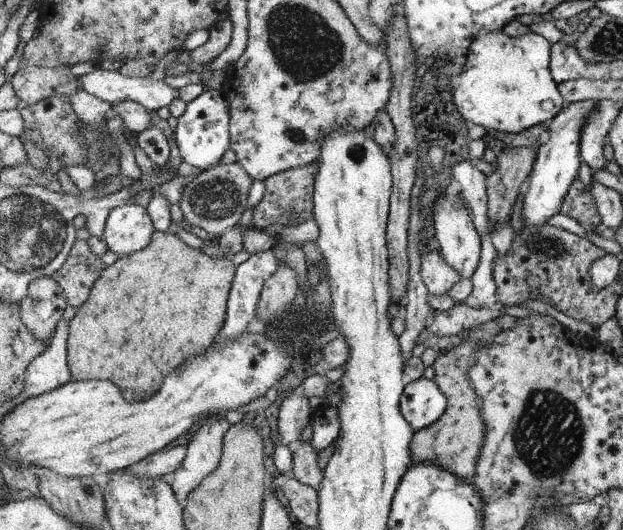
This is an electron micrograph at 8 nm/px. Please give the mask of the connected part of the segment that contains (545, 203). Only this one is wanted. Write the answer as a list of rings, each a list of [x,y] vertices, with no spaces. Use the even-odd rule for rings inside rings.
[[[589,99],[589,100],[577,101],[574,103],[565,104],[562,111],[560,111],[560,113],[558,113],[558,115],[553,117],[552,123],[550,124],[550,127],[547,130],[547,132],[549,133],[548,139],[546,141],[544,141],[544,143],[542,143],[540,145],[540,147],[538,147],[538,157],[535,161],[534,169],[532,169],[531,175],[528,177],[528,180],[526,181],[526,184],[525,184],[525,188],[523,190],[523,194],[526,197],[524,199],[524,208],[522,210],[522,213],[524,216],[523,220],[524,220],[525,224],[539,226],[539,225],[542,225],[543,223],[546,223],[548,221],[548,219],[550,219],[550,217],[552,217],[552,215],[559,213],[559,209],[561,208],[564,196],[566,195],[568,188],[571,186],[571,183],[577,178],[578,169],[580,169],[580,163],[582,162],[581,155],[580,155],[580,138],[581,138],[582,128],[584,127],[584,123],[587,120],[587,117],[596,108],[597,108],[597,101],[596,100]]]

